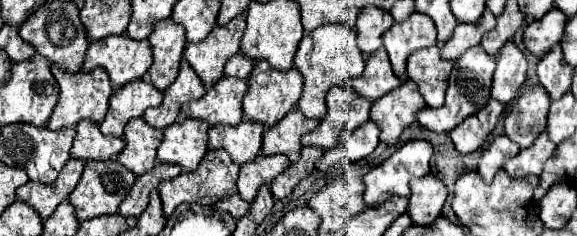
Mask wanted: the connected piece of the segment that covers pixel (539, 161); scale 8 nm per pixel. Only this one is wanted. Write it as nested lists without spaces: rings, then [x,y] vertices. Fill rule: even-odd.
[[[542,132],[536,138],[536,142],[530,148],[520,150],[520,154],[514,160],[510,160],[504,166],[504,170],[510,174],[512,180],[522,180],[522,178],[526,178],[530,174],[540,176],[546,160],[552,158],[554,152],[556,152],[556,144],[552,144],[550,138],[548,138],[548,134]]]

